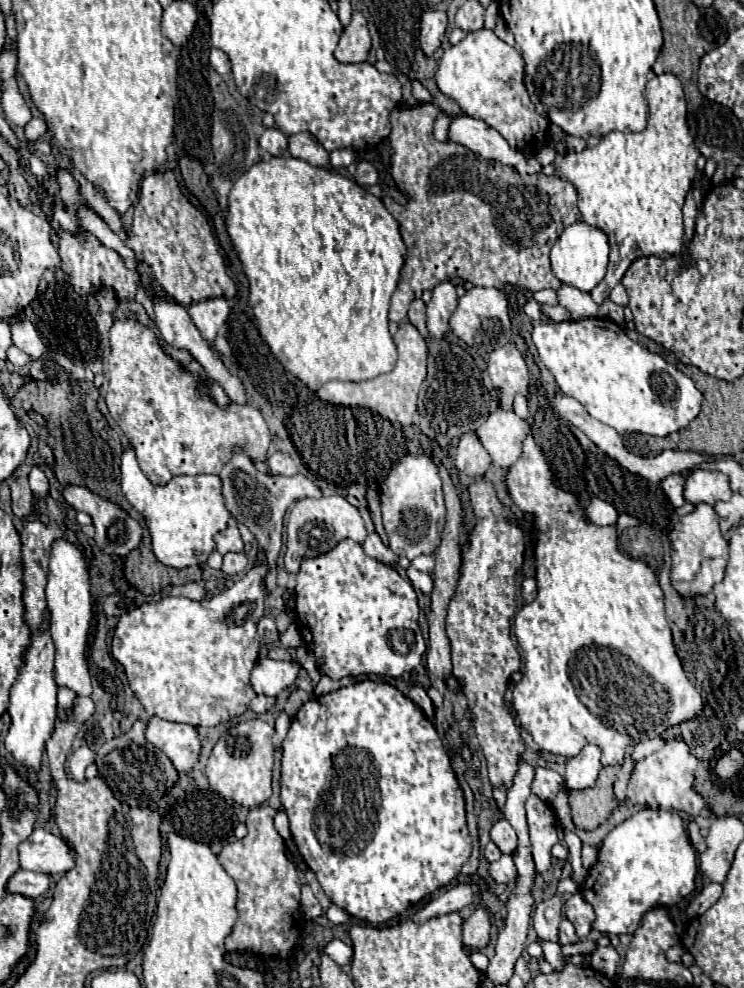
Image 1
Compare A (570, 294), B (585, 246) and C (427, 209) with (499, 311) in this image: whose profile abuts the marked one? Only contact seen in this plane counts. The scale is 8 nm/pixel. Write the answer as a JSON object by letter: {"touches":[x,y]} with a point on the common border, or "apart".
{"A":"apart","B":"apart","C":{"touches":[489,286]}}

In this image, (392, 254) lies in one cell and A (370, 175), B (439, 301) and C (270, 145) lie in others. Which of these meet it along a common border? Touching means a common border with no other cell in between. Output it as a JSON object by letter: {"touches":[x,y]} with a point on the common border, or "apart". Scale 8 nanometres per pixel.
{"A":{"touches":[357,182]},"B":"apart","C":{"touches":[280,156]}}

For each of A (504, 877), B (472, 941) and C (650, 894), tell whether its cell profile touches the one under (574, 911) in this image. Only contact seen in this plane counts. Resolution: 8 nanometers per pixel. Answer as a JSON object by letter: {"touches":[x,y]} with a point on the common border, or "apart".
{"A":"apart","B":"apart","C":{"touches":[592,907]}}

